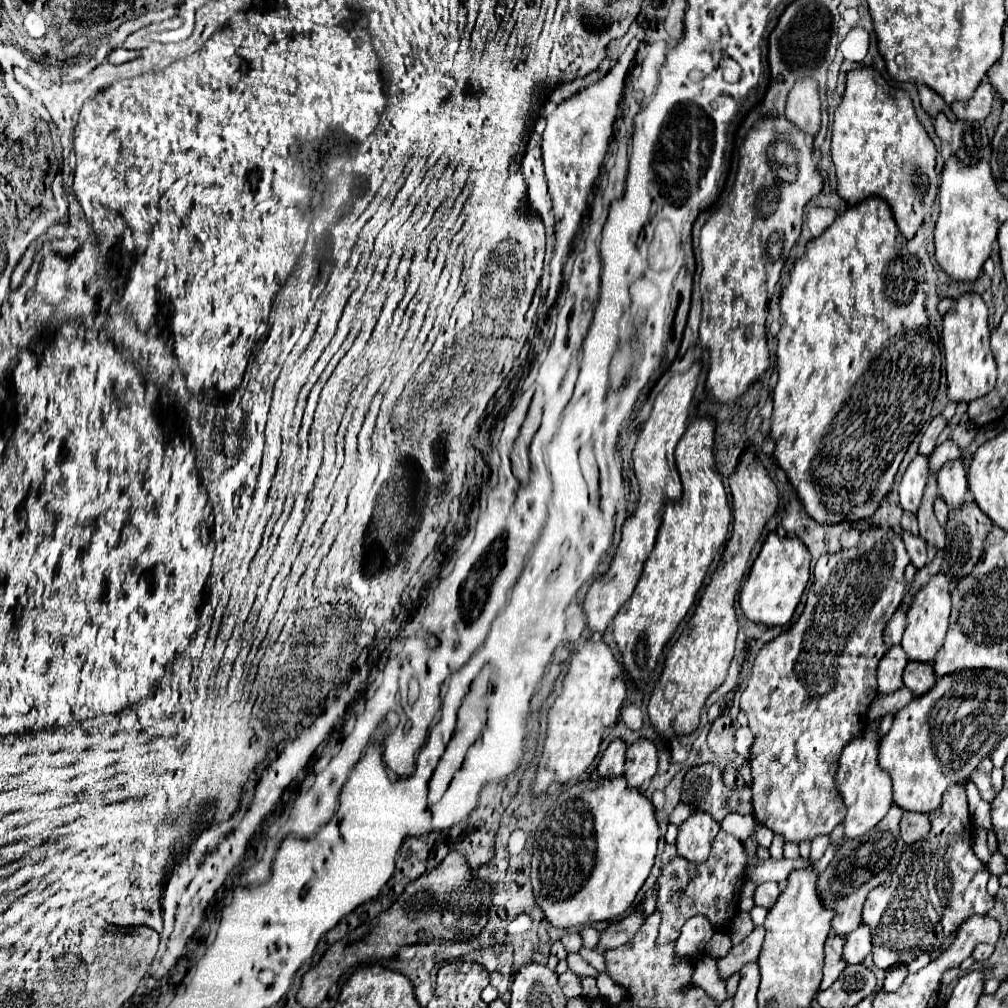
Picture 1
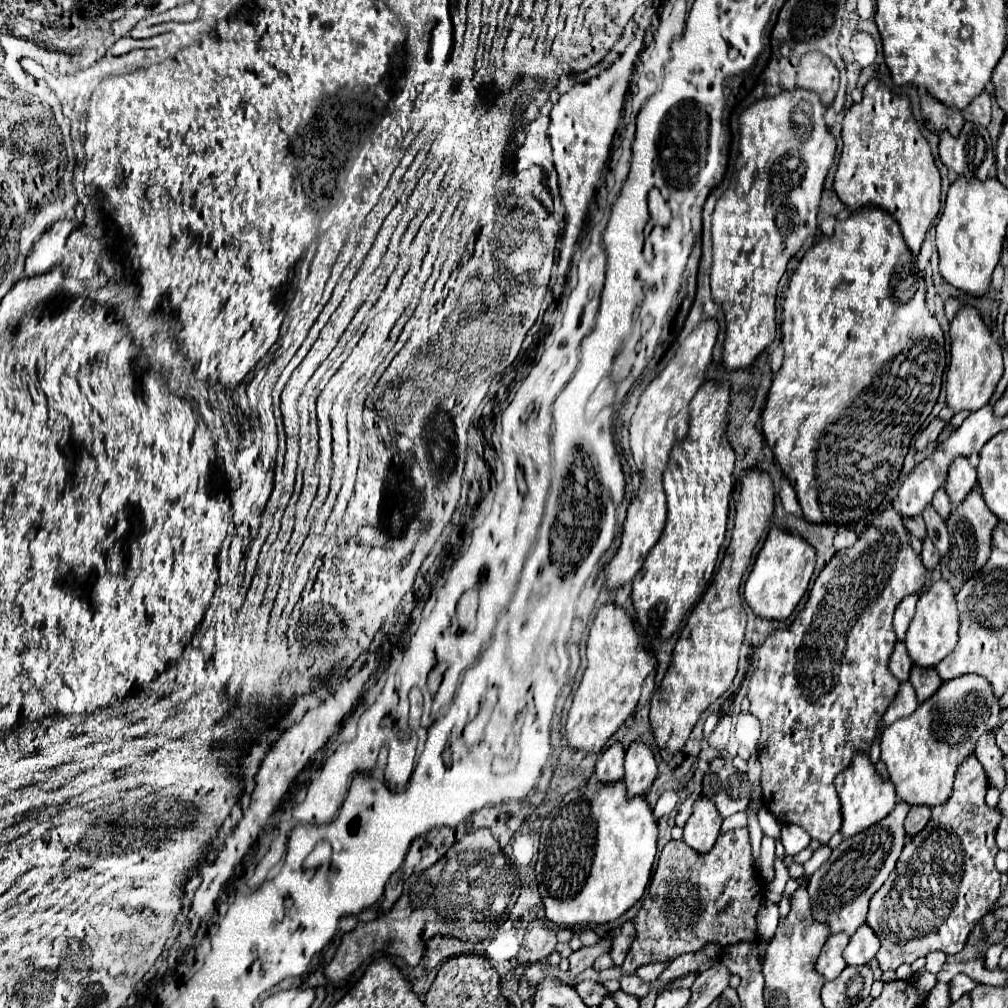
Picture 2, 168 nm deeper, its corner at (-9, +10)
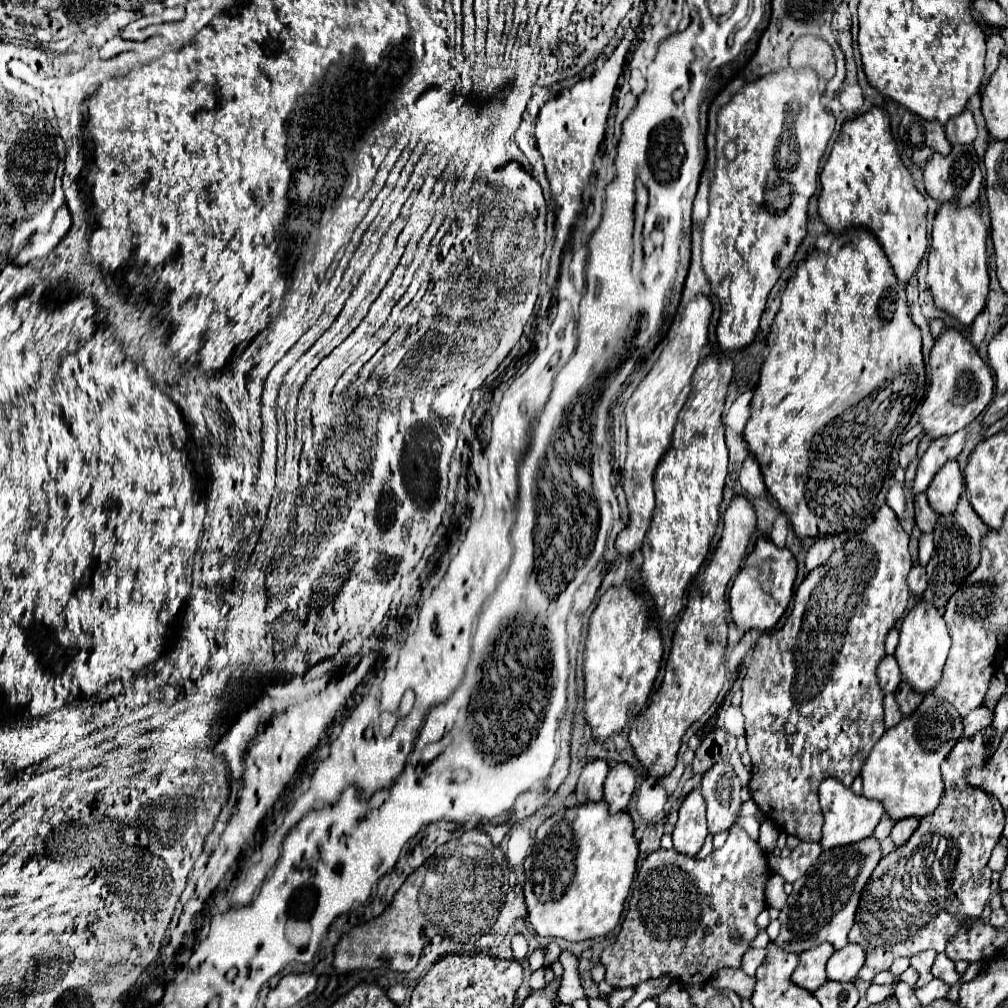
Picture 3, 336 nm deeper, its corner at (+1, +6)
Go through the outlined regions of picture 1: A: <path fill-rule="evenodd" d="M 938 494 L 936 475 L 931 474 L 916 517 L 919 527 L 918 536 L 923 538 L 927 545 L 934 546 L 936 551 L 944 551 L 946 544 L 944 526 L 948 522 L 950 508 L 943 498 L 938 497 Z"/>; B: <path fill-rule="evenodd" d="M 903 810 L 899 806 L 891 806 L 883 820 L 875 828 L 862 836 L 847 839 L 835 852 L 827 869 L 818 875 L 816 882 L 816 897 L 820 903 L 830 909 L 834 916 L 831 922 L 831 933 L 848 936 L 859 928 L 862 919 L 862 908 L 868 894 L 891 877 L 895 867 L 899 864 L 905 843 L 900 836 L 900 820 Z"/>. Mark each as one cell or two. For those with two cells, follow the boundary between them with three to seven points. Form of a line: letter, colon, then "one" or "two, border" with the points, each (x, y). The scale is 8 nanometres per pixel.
A: two, border (937, 496), (933, 500), (933, 512), (936, 520), (943, 527)
B: one

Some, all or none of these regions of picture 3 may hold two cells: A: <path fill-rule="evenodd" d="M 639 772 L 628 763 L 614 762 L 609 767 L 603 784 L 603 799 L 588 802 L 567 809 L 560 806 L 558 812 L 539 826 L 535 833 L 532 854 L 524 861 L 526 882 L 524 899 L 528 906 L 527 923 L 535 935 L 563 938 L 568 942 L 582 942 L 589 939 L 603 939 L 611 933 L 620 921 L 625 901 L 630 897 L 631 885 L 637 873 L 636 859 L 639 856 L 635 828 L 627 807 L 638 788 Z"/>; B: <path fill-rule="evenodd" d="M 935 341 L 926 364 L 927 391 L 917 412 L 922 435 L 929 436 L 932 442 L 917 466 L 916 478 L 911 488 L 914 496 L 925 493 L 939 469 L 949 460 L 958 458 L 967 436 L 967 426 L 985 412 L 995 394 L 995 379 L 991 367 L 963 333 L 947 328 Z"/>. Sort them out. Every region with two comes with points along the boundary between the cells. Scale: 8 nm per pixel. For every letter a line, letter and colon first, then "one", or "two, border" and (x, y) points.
A: two, border (604, 799), (609, 813), (626, 811)
B: two, border (966, 429), (963, 428), (932, 440)

